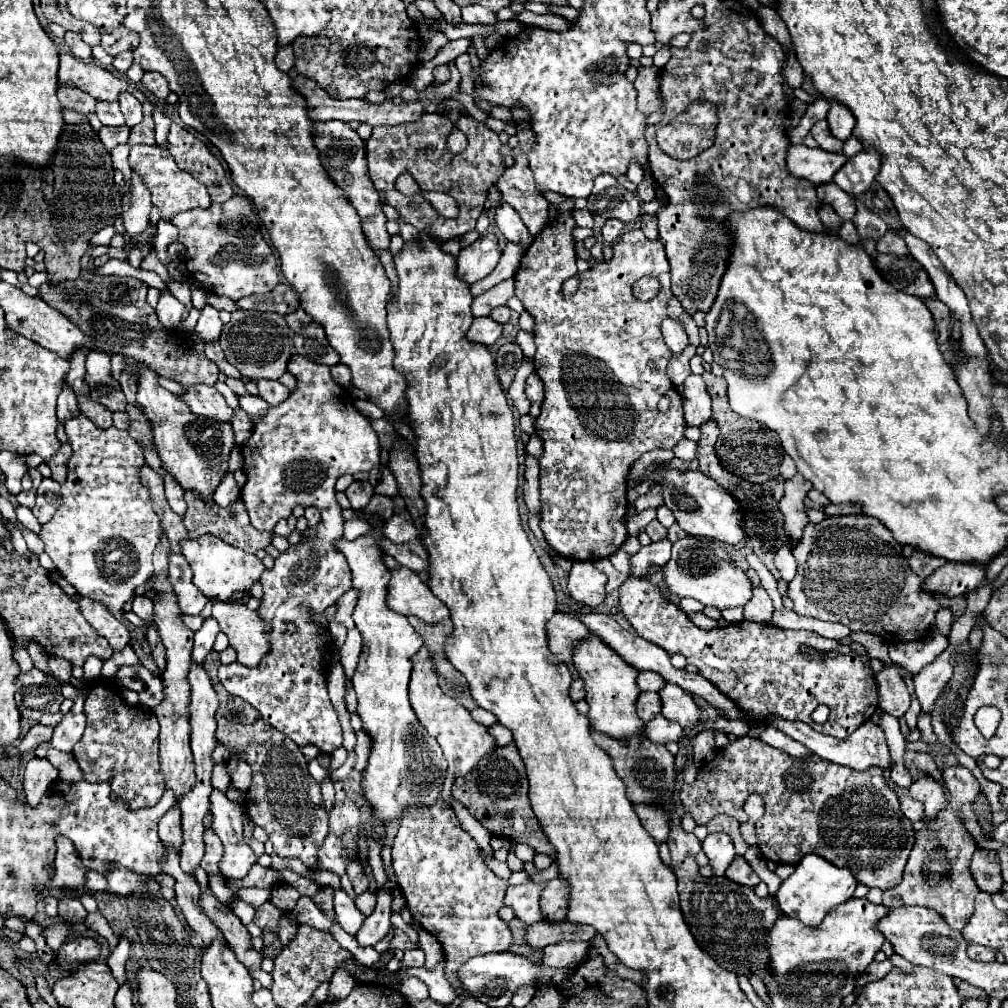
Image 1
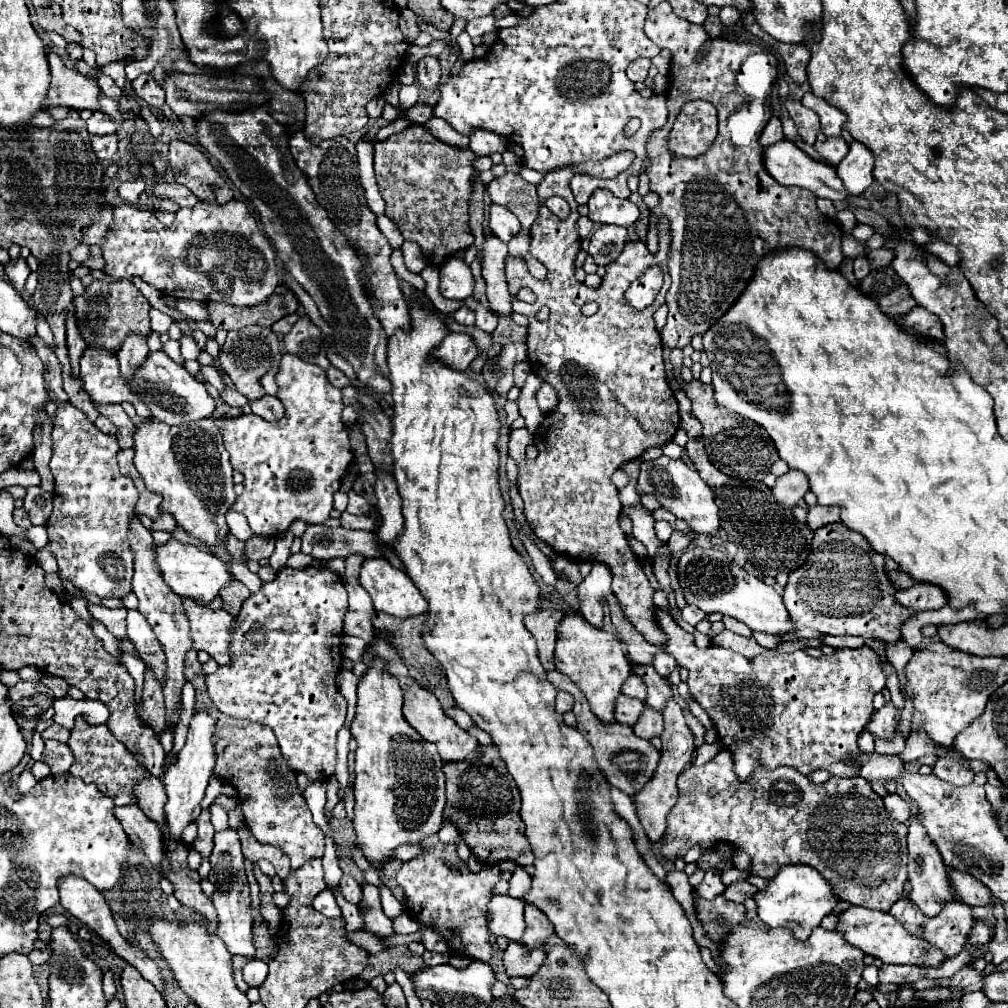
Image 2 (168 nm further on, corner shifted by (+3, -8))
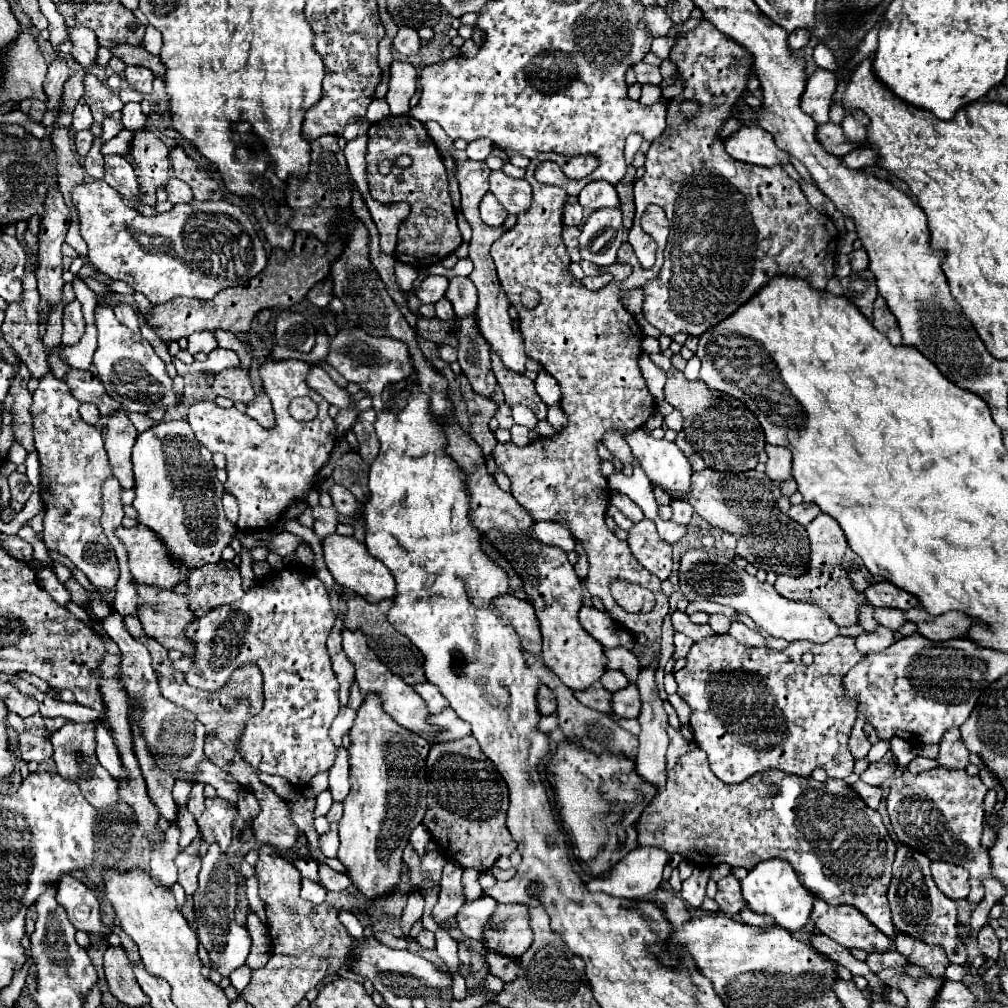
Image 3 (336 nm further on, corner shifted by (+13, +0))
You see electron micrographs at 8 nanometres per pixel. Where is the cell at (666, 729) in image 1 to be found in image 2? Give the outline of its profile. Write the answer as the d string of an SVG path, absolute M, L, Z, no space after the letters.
M644 708L644 714L640 716L640 722L636 722L634 726L634 732L636 736L644 738L644 740L650 740L654 736L660 736L660 732L664 730L664 720L662 720L662 714L656 714L652 708Z

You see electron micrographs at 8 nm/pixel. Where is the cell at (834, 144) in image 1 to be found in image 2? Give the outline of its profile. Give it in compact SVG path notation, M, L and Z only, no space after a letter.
M818 132L816 136L816 144L814 144L814 150L832 166L838 166L840 160L848 154L848 144L844 142L842 136L836 136L836 138L828 138L826 134Z

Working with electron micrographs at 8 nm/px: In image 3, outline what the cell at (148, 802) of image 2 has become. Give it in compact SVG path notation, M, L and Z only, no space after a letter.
M94 720L94 728L96 728L96 758L98 758L98 762L114 778L122 778L126 772L122 770L122 762L118 760L118 750L114 750L114 740L110 738L106 724L102 720Z

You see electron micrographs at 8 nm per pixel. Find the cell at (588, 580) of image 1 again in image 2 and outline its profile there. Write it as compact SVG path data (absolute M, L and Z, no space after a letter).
M594 564L592 572L578 584L580 614L586 622L602 629L604 598L612 592L612 572L604 564Z

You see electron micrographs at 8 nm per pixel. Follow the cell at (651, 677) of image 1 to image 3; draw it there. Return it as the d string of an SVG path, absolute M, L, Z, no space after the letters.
M606 670L606 672L602 674L600 682L602 682L602 686L604 686L606 690L610 690L610 692L622 690L626 684L630 684L628 678L626 678L622 672L614 672L614 670Z

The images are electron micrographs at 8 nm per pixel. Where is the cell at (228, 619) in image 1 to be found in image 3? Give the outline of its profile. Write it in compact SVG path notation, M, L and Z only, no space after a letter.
M138 586L136 592L138 592L138 618L142 622L144 634L148 638L154 638L156 642L160 642L168 650L174 648L174 650L180 650L186 656L194 654L194 646L190 646L182 638L182 630L194 620L192 610L186 606L186 596L176 594L172 590L160 590L160 588L154 588L154 586Z

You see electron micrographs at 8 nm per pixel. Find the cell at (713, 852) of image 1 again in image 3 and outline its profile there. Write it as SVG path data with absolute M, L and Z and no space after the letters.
M696 866L692 876L682 882L682 898L692 906L692 908L700 908L706 896L706 884L710 878L710 868L700 868Z

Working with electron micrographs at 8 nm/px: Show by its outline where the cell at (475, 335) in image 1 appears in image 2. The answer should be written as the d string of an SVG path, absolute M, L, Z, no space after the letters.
M466 332L450 334L450 338L444 338L440 348L436 350L436 358L446 362L448 366L454 366L456 370L466 370L476 356L478 356L478 346L472 334Z

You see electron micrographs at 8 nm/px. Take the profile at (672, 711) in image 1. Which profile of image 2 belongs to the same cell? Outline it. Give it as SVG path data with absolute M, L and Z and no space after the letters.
M636 664L634 666L634 674L640 674L648 686L648 696L646 696L646 704L656 710L662 712L666 708L666 702L672 700L672 690L666 682L666 678L662 678L660 674L656 674L656 670L652 666L644 666L644 664Z

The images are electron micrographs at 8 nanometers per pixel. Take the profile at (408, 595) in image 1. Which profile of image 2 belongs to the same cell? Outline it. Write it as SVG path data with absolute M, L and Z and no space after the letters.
M386 558L364 560L362 572L360 572L360 584L370 594L374 608L378 612L386 612L386 614L392 614L392 616L398 616L398 618L410 618L410 616L420 616L420 614L428 612L428 602L420 594L420 590L414 586L410 576L404 574L402 570L394 568Z

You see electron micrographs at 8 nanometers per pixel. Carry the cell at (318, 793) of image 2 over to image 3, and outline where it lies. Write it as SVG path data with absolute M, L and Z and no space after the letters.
M326 832L324 836L320 836L320 848L328 858L336 858L336 850L338 850L338 832Z

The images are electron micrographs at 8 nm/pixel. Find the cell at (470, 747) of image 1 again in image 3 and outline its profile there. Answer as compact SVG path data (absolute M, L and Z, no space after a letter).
M342 630L342 650L346 652L346 656L350 658L350 662L356 668L356 682L358 682L362 696L378 694L382 700L384 712L394 722L398 722L402 728L406 728L406 730L410 730L410 732L414 732L414 734L418 734L430 742L430 738L434 736L434 726L426 726L426 718L430 712L426 710L420 694L416 694L416 690L410 684L402 682L402 678L394 676L378 658L374 658L374 652L366 646L366 638L360 632Z

